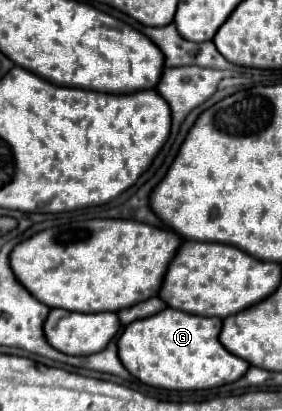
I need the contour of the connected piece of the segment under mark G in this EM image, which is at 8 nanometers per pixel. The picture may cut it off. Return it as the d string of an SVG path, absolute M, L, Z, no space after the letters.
M165 308L149 318L131 322L117 340L123 366L143 384L165 390L205 390L239 380L249 362L229 354L219 342L221 318L195 316Z

